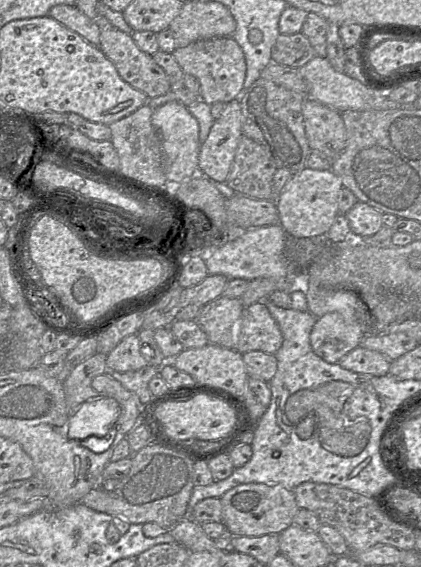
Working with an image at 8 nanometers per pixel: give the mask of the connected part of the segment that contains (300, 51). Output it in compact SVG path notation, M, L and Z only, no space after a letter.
M302 33L279 34L271 51L272 62L300 68L316 56L309 39Z

